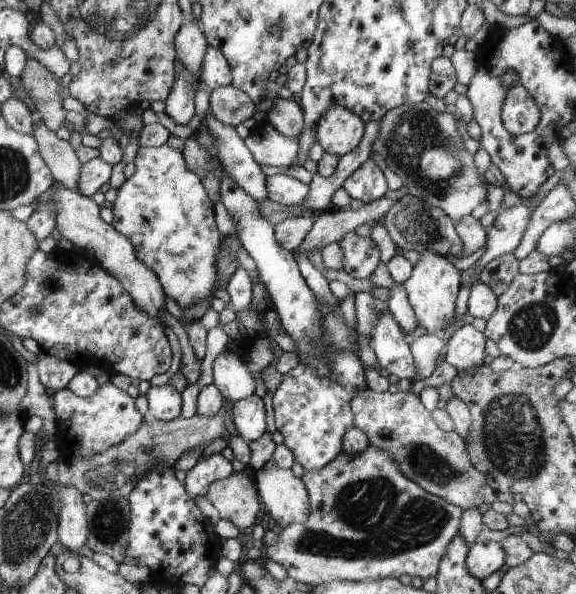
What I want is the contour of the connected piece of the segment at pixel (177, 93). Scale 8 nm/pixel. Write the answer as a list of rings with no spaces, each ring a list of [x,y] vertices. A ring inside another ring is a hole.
[[[178,62],[176,68],[177,77],[173,83],[172,95],[164,101],[164,113],[174,121],[174,123],[178,123],[180,125],[188,125],[190,123],[190,119],[194,117],[194,95],[195,92],[191,89],[191,81],[192,79],[198,79],[194,77],[193,73],[187,68],[182,67],[182,65]]]

